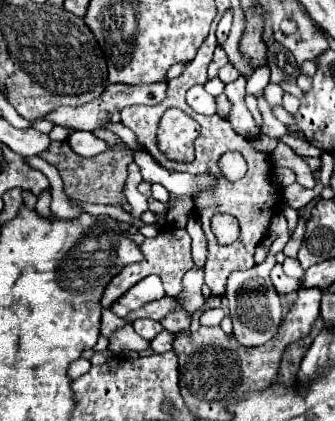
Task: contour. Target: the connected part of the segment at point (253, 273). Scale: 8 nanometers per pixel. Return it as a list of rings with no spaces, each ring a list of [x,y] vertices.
[[[278,212],[272,218],[270,224],[270,230],[272,230],[277,238],[270,247],[270,253],[266,257],[264,263],[260,265],[254,265],[252,269],[248,271],[234,271],[230,277],[228,277],[228,283],[226,283],[226,293],[224,297],[228,299],[228,309],[230,309],[230,317],[232,317],[232,325],[234,325],[234,337],[240,345],[244,347],[260,347],[264,345],[266,341],[270,341],[276,331],[278,331],[278,325],[282,321],[282,307],[280,307],[280,299],[278,299],[278,293],[270,281],[270,269],[274,267],[276,253],[283,250],[287,244],[290,234],[286,218],[282,212]]]

